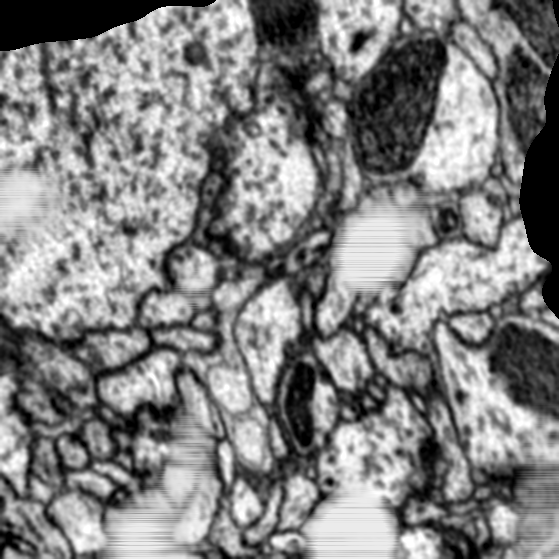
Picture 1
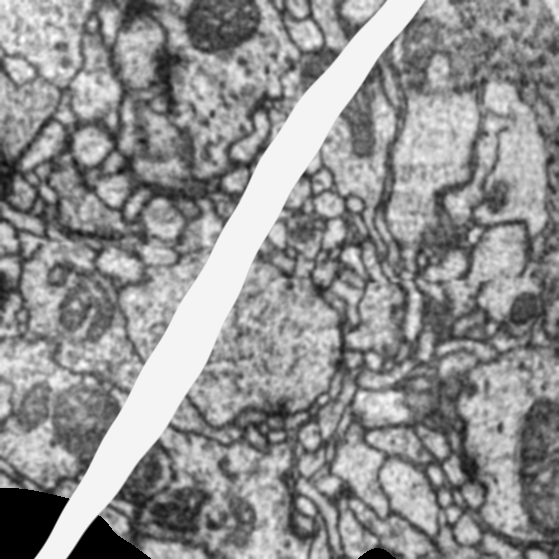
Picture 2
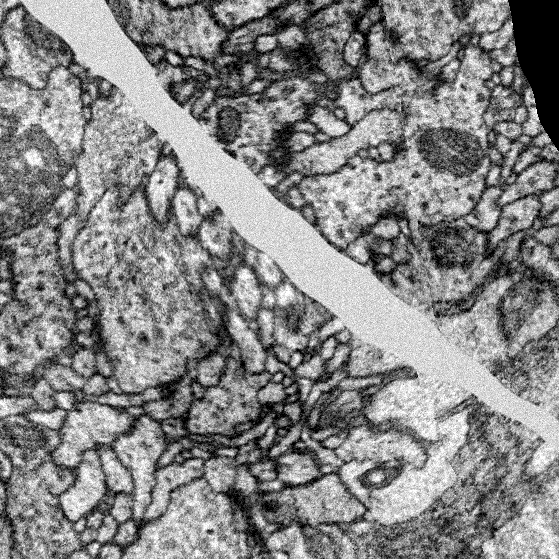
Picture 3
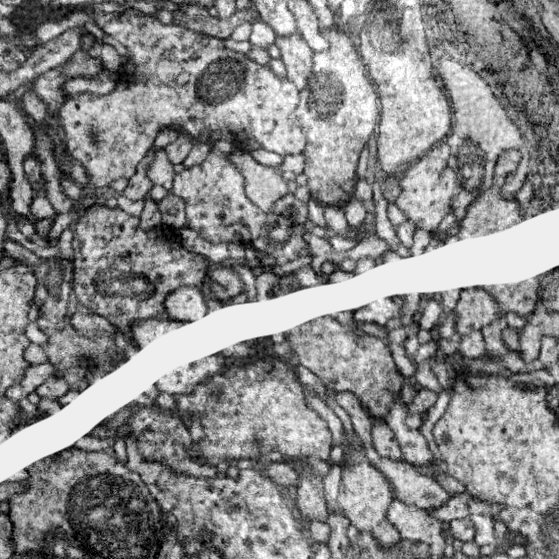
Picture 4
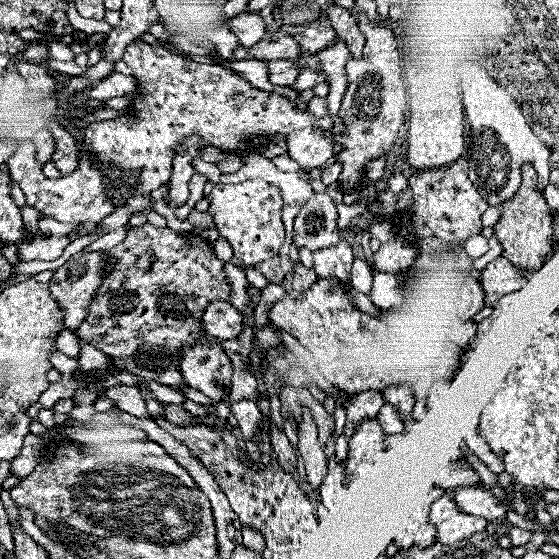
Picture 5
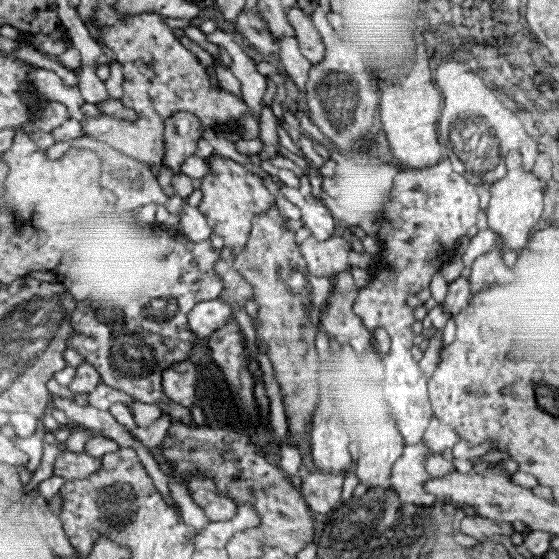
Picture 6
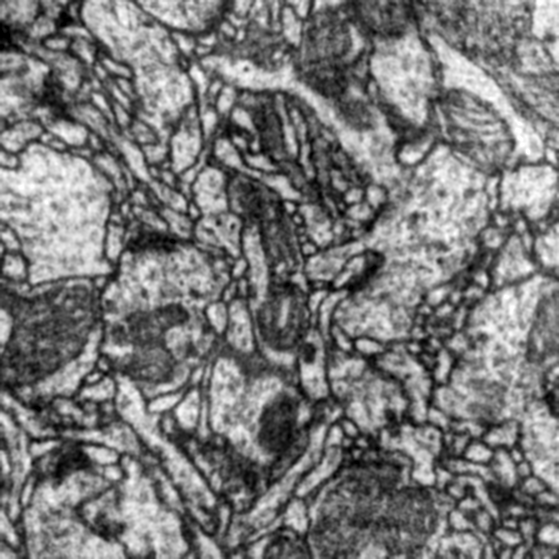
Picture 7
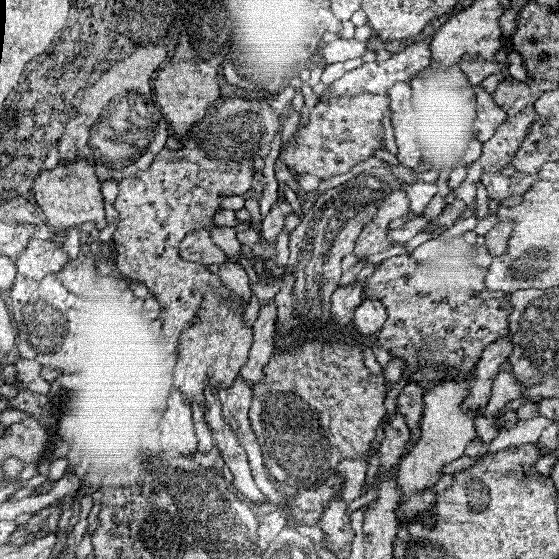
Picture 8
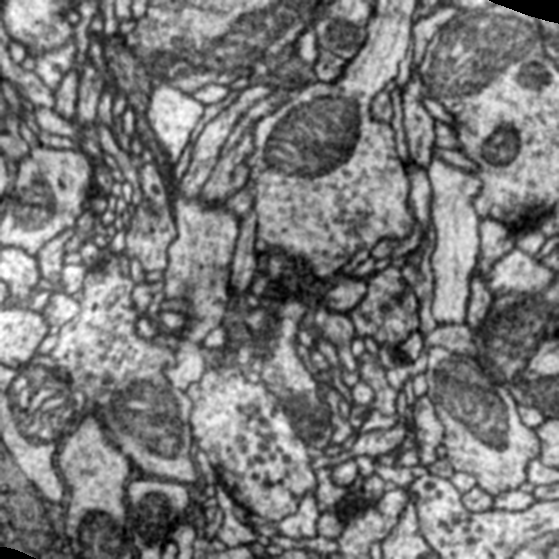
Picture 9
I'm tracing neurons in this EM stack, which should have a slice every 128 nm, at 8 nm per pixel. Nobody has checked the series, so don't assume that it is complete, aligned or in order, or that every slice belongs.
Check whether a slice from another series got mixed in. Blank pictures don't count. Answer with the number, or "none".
1

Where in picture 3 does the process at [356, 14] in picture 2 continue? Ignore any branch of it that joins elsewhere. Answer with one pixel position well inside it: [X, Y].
[539, 259]

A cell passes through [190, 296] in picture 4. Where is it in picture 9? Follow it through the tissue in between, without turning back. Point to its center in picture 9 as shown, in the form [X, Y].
[343, 297]

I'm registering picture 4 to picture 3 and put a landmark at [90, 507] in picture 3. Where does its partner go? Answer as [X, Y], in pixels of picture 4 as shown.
[441, 550]

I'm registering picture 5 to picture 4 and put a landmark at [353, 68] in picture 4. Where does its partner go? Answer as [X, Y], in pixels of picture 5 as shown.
[392, 84]

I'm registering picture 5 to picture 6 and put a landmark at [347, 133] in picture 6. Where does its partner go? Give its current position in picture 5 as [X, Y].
[373, 117]

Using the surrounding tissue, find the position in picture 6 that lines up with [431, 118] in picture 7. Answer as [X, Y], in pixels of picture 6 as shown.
[430, 129]

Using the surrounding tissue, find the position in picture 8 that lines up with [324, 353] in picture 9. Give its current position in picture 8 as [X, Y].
[372, 248]

